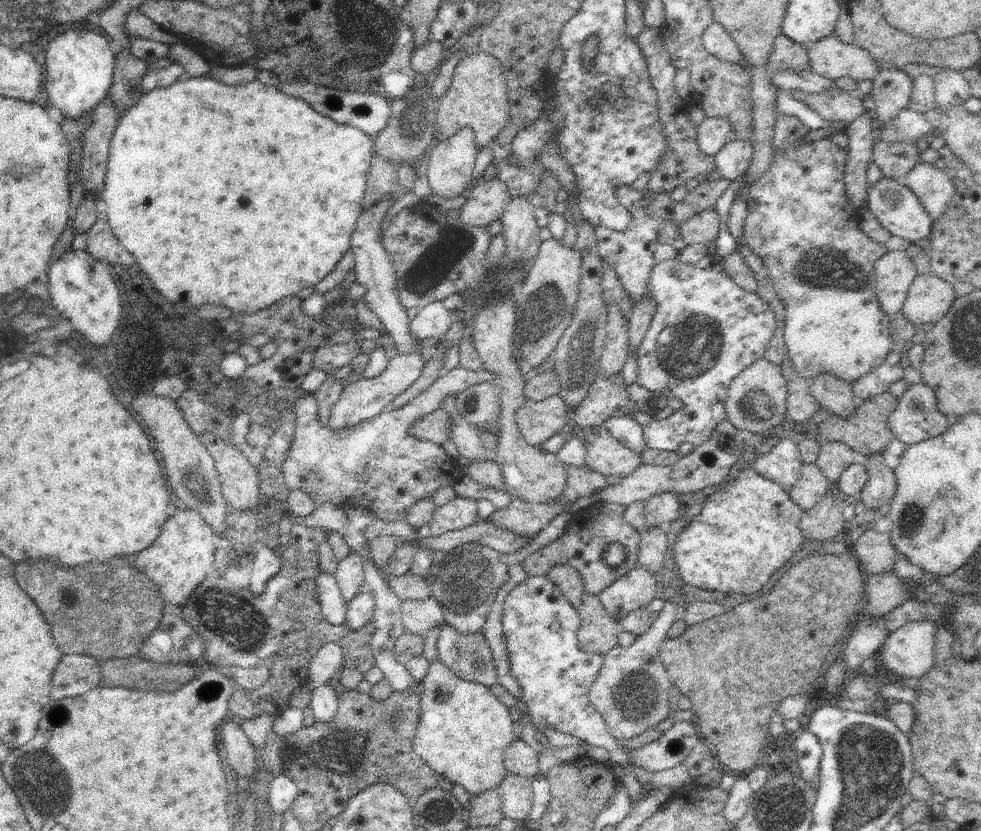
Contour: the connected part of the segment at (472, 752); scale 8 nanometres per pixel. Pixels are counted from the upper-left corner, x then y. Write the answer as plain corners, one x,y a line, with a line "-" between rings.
440,659
429,663
426,676
420,684
420,722
413,738
414,752
423,758
432,770
452,784
463,786
473,797
486,791
498,790
508,776
504,766
507,748
516,741
512,732
512,718
507,706
496,698
487,686
459,679

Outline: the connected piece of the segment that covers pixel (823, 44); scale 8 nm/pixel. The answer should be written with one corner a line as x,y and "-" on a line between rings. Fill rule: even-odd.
833,34
808,45
811,70
824,78
837,81
850,77
866,87
881,71
871,54
854,43
842,42

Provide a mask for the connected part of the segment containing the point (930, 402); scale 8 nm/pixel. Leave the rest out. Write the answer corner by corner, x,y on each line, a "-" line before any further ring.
923,382
912,384
898,402
888,424
895,438
907,446
937,437
948,430
948,420
938,410
935,392

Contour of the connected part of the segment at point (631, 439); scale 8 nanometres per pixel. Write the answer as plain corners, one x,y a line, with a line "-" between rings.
630,414
609,418
602,426
625,447
632,449
639,455
647,448
643,426
632,419

